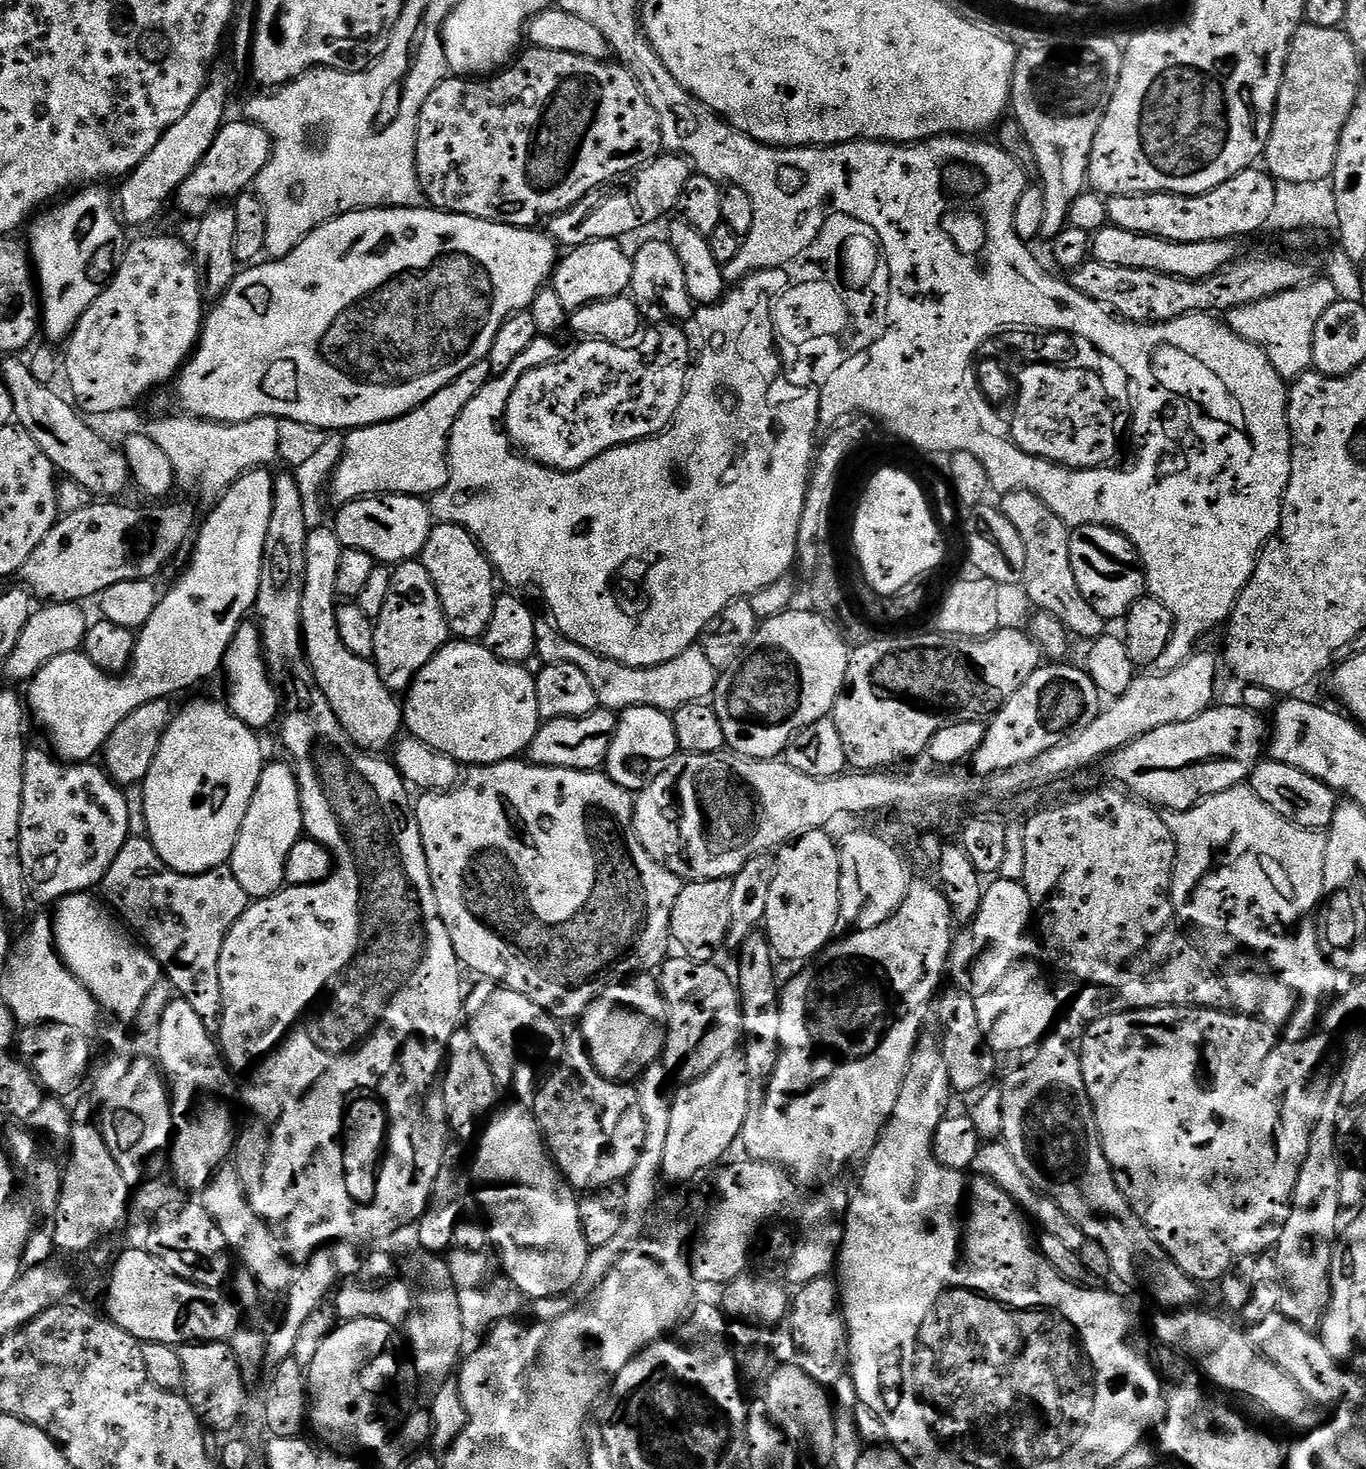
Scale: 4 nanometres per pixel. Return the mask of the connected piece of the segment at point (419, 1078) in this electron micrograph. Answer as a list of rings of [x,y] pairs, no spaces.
[[[288,474],[288,476],[275,477],[276,485],[274,486],[274,506],[270,514],[270,530],[266,530],[266,546],[264,547],[264,565],[262,566],[262,574],[260,575],[260,589],[258,590],[258,598],[256,599],[256,606],[254,609],[255,619],[258,621],[260,630],[260,638],[264,642],[264,659],[268,662],[268,671],[273,681],[279,682],[282,685],[282,696],[286,701],[286,708],[292,713],[288,717],[285,715],[284,720],[284,740],[282,736],[282,744],[288,747],[288,752],[291,763],[294,765],[296,774],[296,781],[300,786],[300,809],[304,815],[304,831],[309,837],[312,838],[325,838],[324,836],[352,836],[348,840],[348,844],[344,844],[340,848],[341,856],[335,861],[332,872],[322,882],[317,884],[293,884],[285,886],[279,892],[274,892],[265,895],[257,902],[249,903],[248,909],[242,914],[242,918],[238,918],[238,922],[232,924],[232,928],[226,934],[226,942],[222,946],[222,958],[218,962],[218,974],[220,975],[220,989],[222,990],[222,1010],[220,1011],[220,1019],[218,1021],[218,1043],[220,1051],[224,1054],[224,1060],[228,1064],[228,1071],[232,1073],[235,1083],[238,1085],[238,1096],[244,1099],[244,1120],[242,1116],[242,1127],[239,1129],[234,1145],[234,1167],[236,1173],[240,1176],[240,1181],[244,1187],[246,1198],[250,1202],[250,1206],[257,1214],[265,1220],[268,1227],[276,1234],[276,1240],[280,1244],[280,1249],[284,1251],[284,1255],[293,1262],[304,1262],[308,1260],[316,1251],[324,1245],[335,1244],[337,1240],[347,1237],[347,1232],[352,1232],[355,1228],[361,1228],[364,1232],[369,1232],[372,1236],[388,1236],[391,1232],[399,1230],[403,1224],[409,1226],[415,1225],[420,1219],[420,1215],[426,1210],[430,1194],[434,1190],[434,1178],[438,1178],[440,1169],[445,1167],[446,1160],[444,1160],[444,1147],[448,1144],[448,1136],[450,1137],[450,1129],[448,1127],[448,1115],[444,1109],[444,1094],[441,1085],[438,1081],[441,1079],[442,1073],[446,1067],[446,1057],[448,1054],[448,1043],[450,1038],[462,1026],[464,1020],[464,1002],[466,999],[466,984],[460,981],[460,972],[462,973],[462,965],[460,959],[456,957],[454,946],[450,942],[450,934],[446,930],[446,922],[442,922],[440,911],[438,910],[438,902],[434,894],[434,886],[430,878],[430,870],[426,862],[426,854],[422,846],[422,834],[420,827],[416,821],[416,810],[414,807],[413,797],[408,797],[410,793],[409,785],[406,783],[400,771],[396,769],[395,763],[391,759],[380,760],[379,755],[366,752],[363,748],[359,748],[356,743],[351,740],[346,734],[346,730],[338,722],[338,718],[334,714],[334,710],[330,710],[330,702],[326,702],[326,694],[322,694],[322,690],[318,686],[318,682],[312,673],[312,667],[308,661],[308,656],[304,653],[304,632],[301,630],[302,618],[300,611],[302,610],[302,594],[304,593],[304,575],[306,574],[306,542],[308,541],[308,533],[310,525],[304,507],[302,506],[302,494],[300,487],[296,481],[295,475]]]

